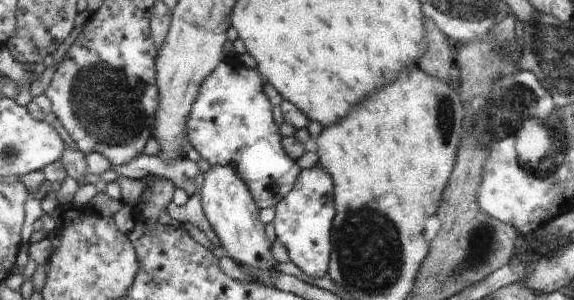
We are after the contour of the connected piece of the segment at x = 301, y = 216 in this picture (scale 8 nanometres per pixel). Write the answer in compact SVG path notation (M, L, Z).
M319 162L311 168L302 170L302 179L298 179L298 191L294 191L294 195L290 195L290 199L286 199L286 203L282 203L282 207L275 207L275 216L273 219L276 237L288 251L290 261L304 271L306 275L318 279L329 273L329 259L331 252L330 229L332 229L332 221L336 215L334 203L334 183L328 171L320 165Z

